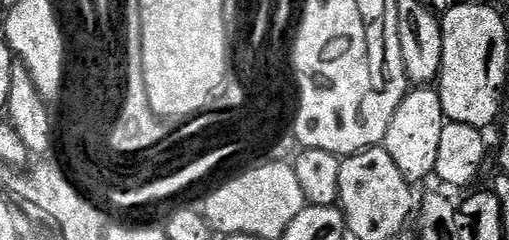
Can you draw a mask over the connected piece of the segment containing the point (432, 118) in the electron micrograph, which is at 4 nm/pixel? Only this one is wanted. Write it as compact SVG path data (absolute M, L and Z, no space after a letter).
M408 89L397 112L393 112L393 120L389 120L389 132L385 132L381 143L382 149L387 150L389 156L393 156L393 164L401 168L401 176L405 176L407 182L418 184L434 175L444 125L445 119L438 89Z

